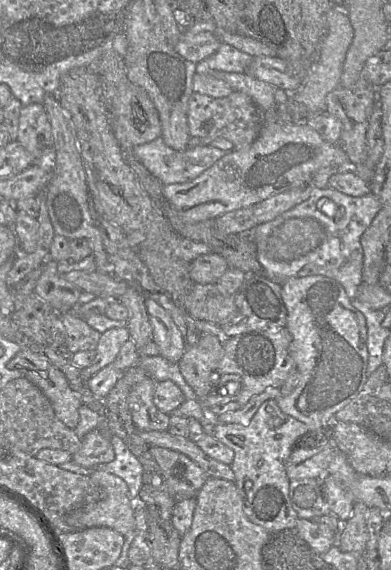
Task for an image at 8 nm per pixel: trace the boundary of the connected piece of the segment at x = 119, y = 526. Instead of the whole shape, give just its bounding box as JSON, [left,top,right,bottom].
[59,461,136,535]

